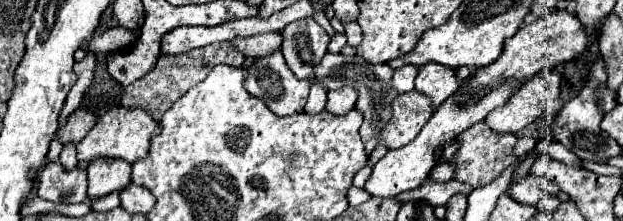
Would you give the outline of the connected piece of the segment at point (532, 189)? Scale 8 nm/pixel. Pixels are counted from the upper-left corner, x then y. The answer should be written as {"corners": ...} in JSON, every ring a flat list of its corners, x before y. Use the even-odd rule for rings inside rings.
{"corners":[[528,175,524,179,520,179,518,183,512,183,508,187,508,195,524,205,536,205,544,193,558,193,558,187,544,177,536,177,536,175]]}

